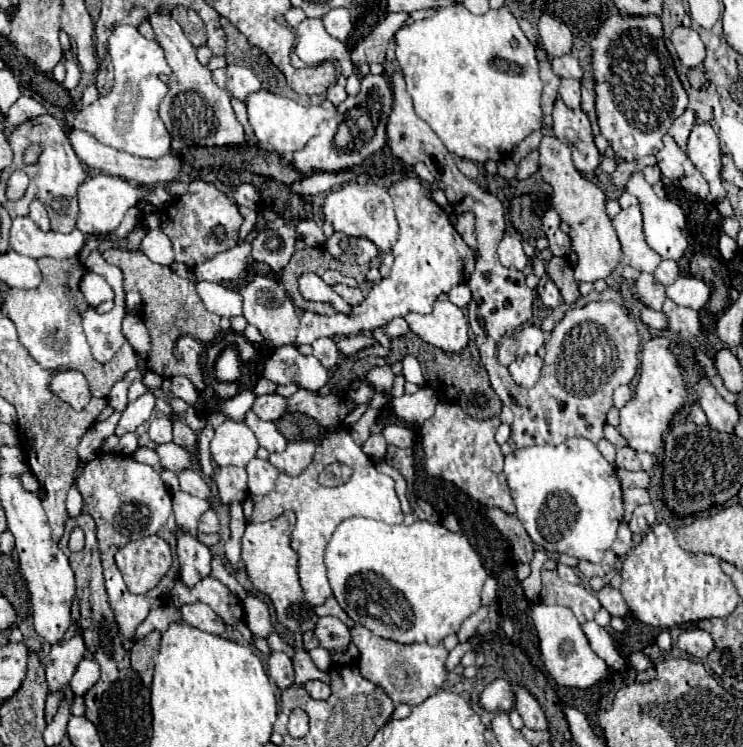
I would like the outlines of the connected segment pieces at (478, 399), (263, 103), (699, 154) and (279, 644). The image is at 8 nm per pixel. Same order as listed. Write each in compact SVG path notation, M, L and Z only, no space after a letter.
M410 332L410 352L414 356L418 356L420 362L426 364L424 370L426 370L426 384L428 386L432 386L436 390L438 386L450 386L450 384L454 384L454 386L458 386L462 390L462 394L456 400L456 404L460 404L472 418L486 420L486 418L492 418L492 416L500 414L500 410L502 410L500 398L496 396L496 392L490 386L488 372L484 372L484 366L480 364L478 348L474 344L466 346L464 352L460 352L460 354L450 354L450 352L444 352L444 350L432 346L432 344L420 340L414 332Z
M268 90L252 92L246 98L246 110L248 110L248 122L262 146L270 146L272 150L280 154L292 154L296 150L302 150L306 142L316 136L318 124L324 118L324 108L322 106L307 106L304 104L306 96L300 96L300 100L284 98L286 96L276 96Z
M706 122L694 124L690 138L688 138L688 158L692 164L702 172L706 182L710 184L710 192L714 196L714 202L720 202L726 196L726 190L722 186L722 150L718 136L714 128Z
M276 632L270 634L267 642L272 651L283 651L287 653L291 658L294 656L294 649L284 642L281 636Z

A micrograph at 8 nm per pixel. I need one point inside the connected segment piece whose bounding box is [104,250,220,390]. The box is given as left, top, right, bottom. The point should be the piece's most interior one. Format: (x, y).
(173, 308)

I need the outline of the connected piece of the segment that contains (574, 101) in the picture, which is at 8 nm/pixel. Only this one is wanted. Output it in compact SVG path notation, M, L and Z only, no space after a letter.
M562 78L560 80L560 98L568 108L580 106L580 82L574 78Z

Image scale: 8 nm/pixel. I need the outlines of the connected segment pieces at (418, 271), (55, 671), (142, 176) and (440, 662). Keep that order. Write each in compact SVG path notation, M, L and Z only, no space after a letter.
M404 178L400 182L394 182L388 188L388 192L394 200L394 208L400 224L398 242L392 246L394 266L390 274L374 282L364 302L352 306L350 316L344 316L340 312L336 312L334 316L304 312L300 316L300 326L298 326L298 336L294 346L312 344L314 340L324 336L340 338L348 334L370 332L378 326L388 324L396 316L406 316L408 312L428 314L432 312L432 304L438 300L440 294L446 294L456 284L466 282L474 272L474 262L476 262L474 252L454 230L444 210L430 198L428 186L424 182L420 182L418 178Z
M80 628L68 642L60 642L52 646L46 658L46 680L50 692L58 692L68 686L78 662L84 658L84 638L80 636Z
M70 128L66 130L66 136L74 148L74 152L78 154L78 158L92 170L96 172L104 172L108 176L120 176L124 180L130 180L130 182L138 182L138 184L168 184L172 180L176 180L180 176L180 170L182 170L182 160L176 152L170 152L158 160L142 160L142 158L136 158L136 156L130 156L126 152L120 152L120 150L114 150L106 144L100 144L90 132L84 132L84 130L78 130L78 128Z
M356 624L352 628L352 642L360 650L358 668L360 668L362 676L372 682L378 682L396 704L400 704L400 702L404 702L408 706L422 704L428 696L436 694L446 682L448 650L442 644L438 644L438 646L398 644L394 640L386 640L382 636L372 634L362 624Z

